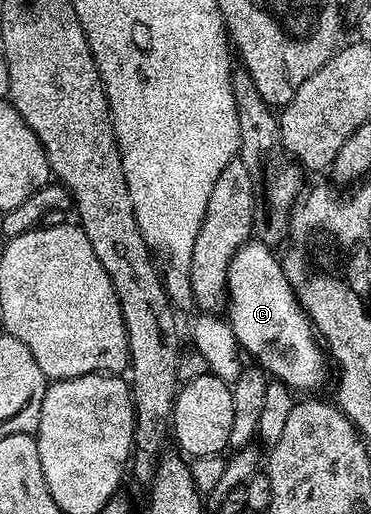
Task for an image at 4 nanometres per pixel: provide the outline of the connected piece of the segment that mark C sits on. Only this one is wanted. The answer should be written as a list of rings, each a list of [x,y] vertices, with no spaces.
[[[251,239],[233,255],[227,269],[225,320],[240,350],[259,360],[258,368],[284,381],[292,391],[319,389],[327,381],[328,354],[285,279],[280,258],[271,253],[272,246]]]

